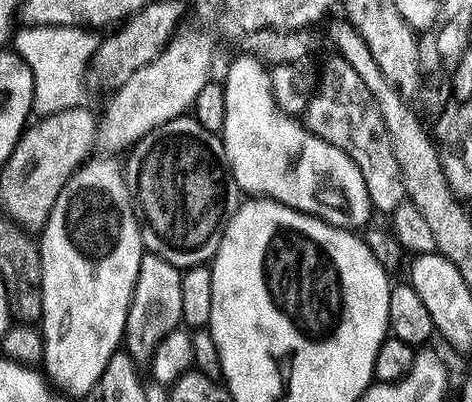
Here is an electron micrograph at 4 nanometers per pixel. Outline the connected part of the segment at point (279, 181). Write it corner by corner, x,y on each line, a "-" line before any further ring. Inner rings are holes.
252,54
238,57
229,66
223,84
226,92
226,124
220,135
235,182
243,193
273,198
344,229
358,230
368,224
366,222
374,214
374,207
361,169
341,149
322,140
317,134
310,133
301,121
281,109
273,95
272,75
260,59

